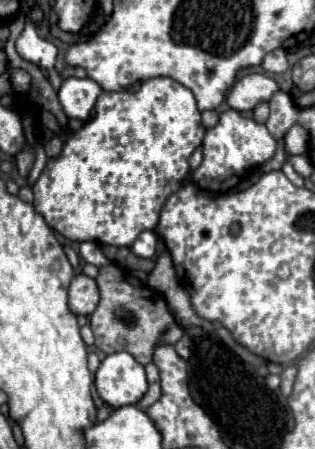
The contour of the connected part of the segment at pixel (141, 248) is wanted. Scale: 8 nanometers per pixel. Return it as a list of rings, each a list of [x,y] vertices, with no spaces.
[[[142,231],[138,235],[138,239],[134,241],[132,245],[132,251],[138,255],[138,257],[154,257],[156,253],[156,235],[154,231]]]

